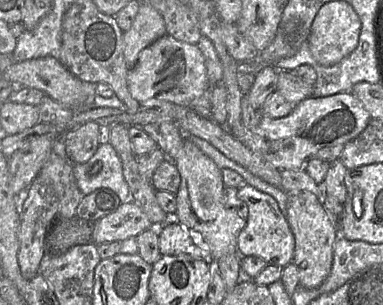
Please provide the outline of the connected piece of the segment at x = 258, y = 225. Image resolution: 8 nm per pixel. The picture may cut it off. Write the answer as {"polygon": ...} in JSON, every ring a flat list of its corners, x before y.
{"polygon":[[246,183,237,188,237,196,248,207,246,225,237,238,238,253,241,256,260,257,267,264,282,268,291,263,295,247,294,235,277,201,272,196]]}

